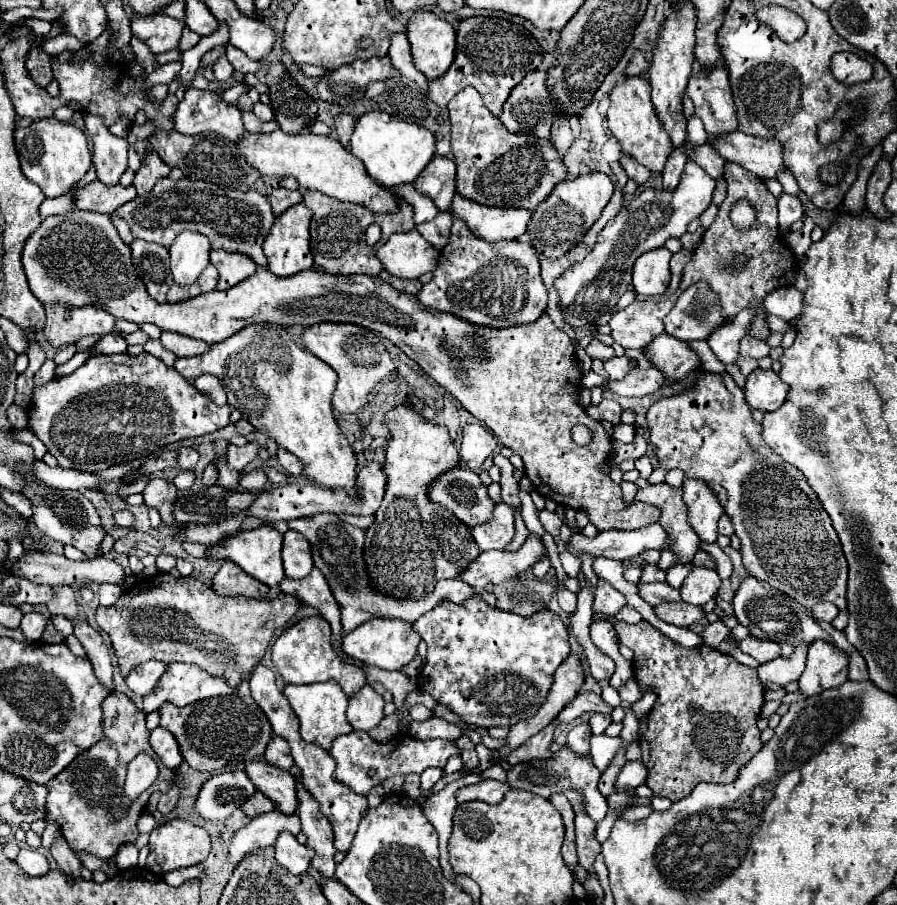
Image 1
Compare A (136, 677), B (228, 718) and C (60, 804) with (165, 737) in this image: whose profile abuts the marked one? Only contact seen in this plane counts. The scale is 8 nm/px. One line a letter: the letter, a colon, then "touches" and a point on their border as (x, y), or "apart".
A: apart
B: touches (175, 739)
C: touches (157, 753)

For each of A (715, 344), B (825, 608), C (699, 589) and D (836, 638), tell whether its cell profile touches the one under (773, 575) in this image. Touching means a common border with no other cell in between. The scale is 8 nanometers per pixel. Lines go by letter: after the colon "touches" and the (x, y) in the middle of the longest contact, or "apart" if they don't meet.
A: touches (734, 379)
B: touches (827, 601)
C: apart
D: touches (779, 591)

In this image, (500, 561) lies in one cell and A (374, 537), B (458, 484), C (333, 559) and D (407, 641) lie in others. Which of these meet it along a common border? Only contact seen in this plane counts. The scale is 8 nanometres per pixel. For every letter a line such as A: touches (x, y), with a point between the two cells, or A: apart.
A: touches (469, 564)
B: apart
C: touches (468, 584)
D: apart

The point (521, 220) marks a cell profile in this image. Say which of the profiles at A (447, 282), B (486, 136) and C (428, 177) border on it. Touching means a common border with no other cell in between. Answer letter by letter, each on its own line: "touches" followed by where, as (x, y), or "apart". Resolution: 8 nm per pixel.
A: touches (482, 237)
B: touches (492, 205)
C: touches (452, 200)

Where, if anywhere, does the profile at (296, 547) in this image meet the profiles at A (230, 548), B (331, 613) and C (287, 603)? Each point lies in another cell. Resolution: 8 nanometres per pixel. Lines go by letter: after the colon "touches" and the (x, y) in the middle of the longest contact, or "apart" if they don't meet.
A: touches (281, 556)
B: touches (301, 578)
C: apart

